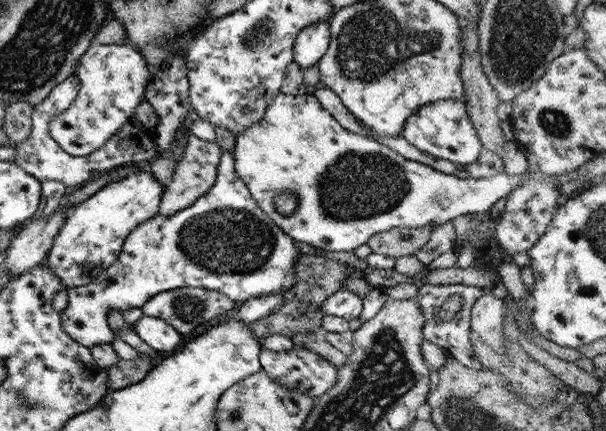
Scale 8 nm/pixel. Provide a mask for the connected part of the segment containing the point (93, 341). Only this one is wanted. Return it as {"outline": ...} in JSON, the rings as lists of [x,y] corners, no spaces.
{"outline":[[[221,151],[216,166],[214,185],[183,210],[167,216],[154,215],[136,226],[124,240],[116,262],[101,271],[92,283],[68,288],[66,307],[59,311],[62,329],[84,347],[110,344],[114,333],[109,328],[107,313],[111,309],[120,311],[140,308],[150,297],[177,287],[203,287],[219,291],[232,301],[268,295],[282,294],[294,283],[294,264],[302,255],[295,247],[295,240],[286,235],[257,206],[244,183],[233,169],[232,152]]]}

